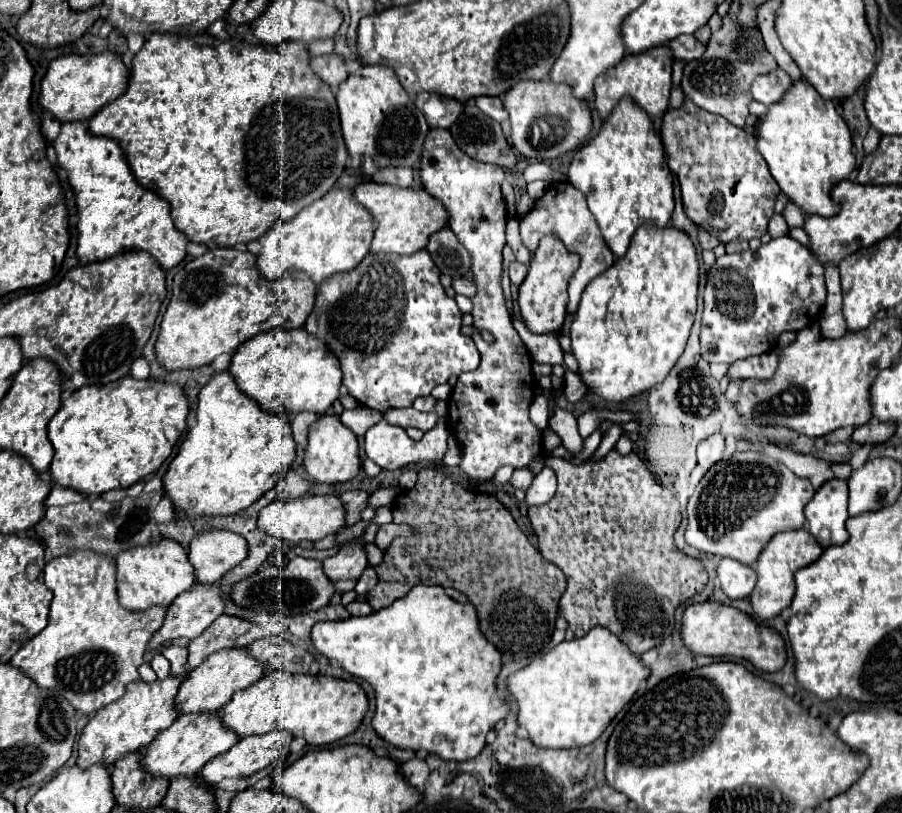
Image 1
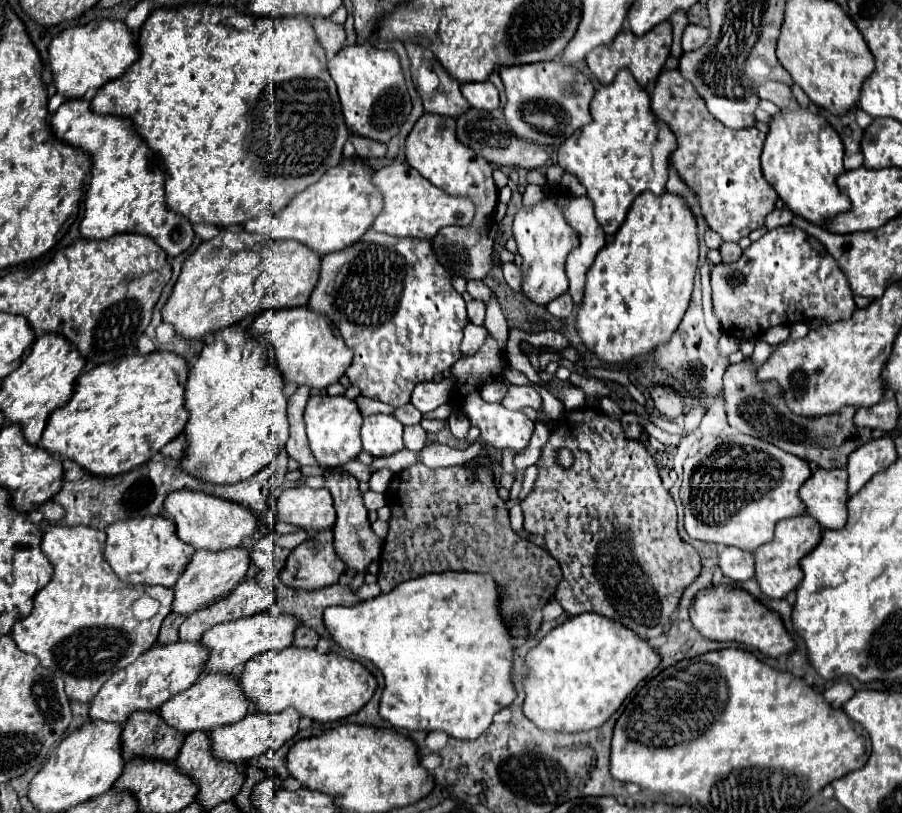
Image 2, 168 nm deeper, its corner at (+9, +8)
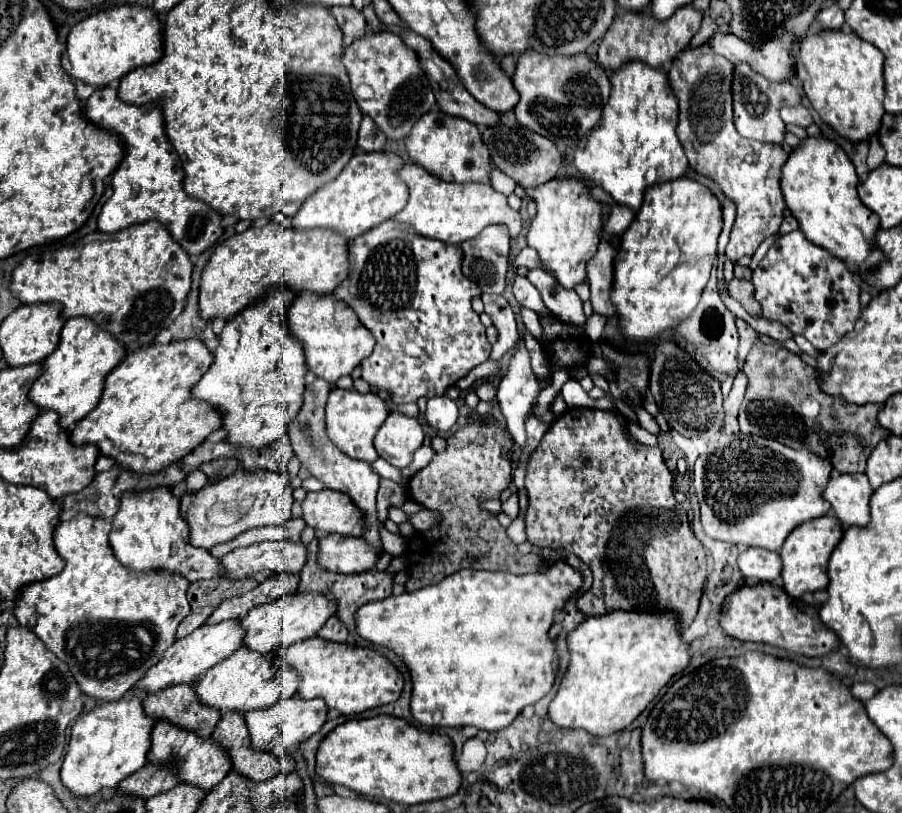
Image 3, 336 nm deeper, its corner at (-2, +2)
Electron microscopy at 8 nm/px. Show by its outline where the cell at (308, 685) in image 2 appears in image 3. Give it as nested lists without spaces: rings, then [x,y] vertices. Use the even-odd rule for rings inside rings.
[[[309,638],[279,652],[279,656],[299,674],[299,698],[323,698],[329,710],[339,710],[345,716],[361,714],[369,708],[395,702],[403,692],[401,672],[381,652],[363,646],[349,646],[341,642],[325,642],[323,638]]]

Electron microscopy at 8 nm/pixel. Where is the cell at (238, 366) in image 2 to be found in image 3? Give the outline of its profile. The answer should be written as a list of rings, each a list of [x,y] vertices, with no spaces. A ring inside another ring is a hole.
[[[285,286],[281,290],[273,290],[261,302],[253,302],[253,306],[245,308],[237,318],[225,322],[223,332],[219,334],[219,346],[215,348],[213,364],[205,372],[205,376],[193,386],[193,396],[203,402],[213,402],[217,410],[223,412],[223,428],[227,430],[227,442],[247,446],[247,448],[265,448],[279,440],[287,424],[297,416],[303,404],[305,390],[305,352],[293,334],[289,334],[289,306],[295,294],[289,294]]]

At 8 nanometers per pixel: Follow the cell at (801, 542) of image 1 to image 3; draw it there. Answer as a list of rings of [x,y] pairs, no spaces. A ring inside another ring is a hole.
[[[827,514],[817,520],[803,522],[801,526],[797,526],[797,530],[793,530],[793,534],[789,534],[789,538],[785,540],[779,554],[783,560],[783,572],[781,572],[783,588],[787,590],[787,594],[791,598],[801,598],[805,594],[827,588],[829,556],[831,556],[833,548],[839,544],[839,540],[843,538],[843,532],[845,532],[845,528],[841,526],[841,522],[837,522],[837,518],[833,514]]]

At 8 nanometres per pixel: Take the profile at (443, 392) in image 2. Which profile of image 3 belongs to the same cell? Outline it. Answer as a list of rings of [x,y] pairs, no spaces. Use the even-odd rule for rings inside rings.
[[[435,396],[427,400],[427,424],[437,432],[447,432],[457,420],[457,404],[445,396]]]

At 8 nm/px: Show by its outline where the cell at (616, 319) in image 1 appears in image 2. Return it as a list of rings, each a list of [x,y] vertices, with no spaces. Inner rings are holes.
[[[642,192],[634,200],[614,240],[598,252],[594,264],[586,272],[584,300],[576,316],[576,332],[580,340],[592,354],[596,354],[596,358],[608,364],[636,362],[638,356],[654,352],[660,344],[670,340],[688,308],[696,264],[698,264],[698,232],[690,208],[684,204],[680,196],[668,192],[660,196]]]

